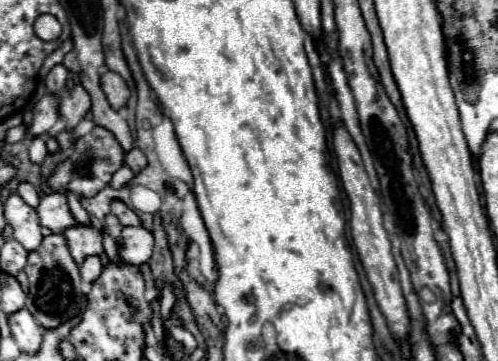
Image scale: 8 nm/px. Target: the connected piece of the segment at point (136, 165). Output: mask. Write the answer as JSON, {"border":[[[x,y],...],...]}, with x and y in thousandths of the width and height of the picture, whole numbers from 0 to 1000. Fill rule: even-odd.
{"border":[[[267,407],[263,418],[251,424],[247,452],[251,452],[267,479],[279,479],[283,468],[295,463],[295,440],[291,440],[291,429],[283,424],[283,413],[275,413],[275,407]]]}

